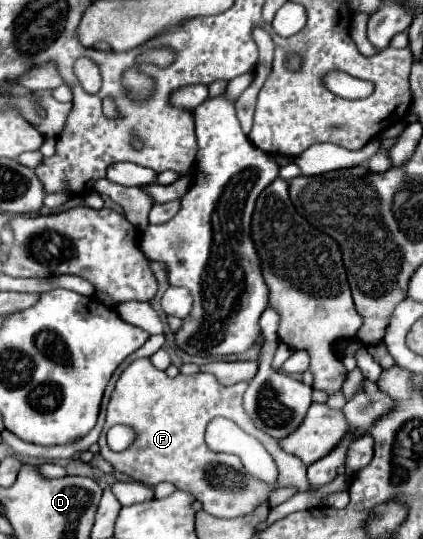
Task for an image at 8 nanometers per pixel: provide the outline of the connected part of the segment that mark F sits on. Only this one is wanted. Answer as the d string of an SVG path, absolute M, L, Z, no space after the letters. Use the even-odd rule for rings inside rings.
M137 359L121 373L111 401L107 405L105 427L99 437L101 455L107 463L113 465L115 471L125 473L139 483L151 487L161 481L173 483L177 489L201 501L203 509L209 515L225 519L235 519L253 513L259 505L269 503L269 495L279 487L295 487L297 491L307 491L309 481L307 467L303 465L303 461L293 455L287 455L279 447L277 439L259 431L253 425L253 421L245 415L245 389L245 381L231 387L223 387L209 373L177 375L175 379L171 379L163 371L155 369L149 359ZM213 417L227 417L235 421L245 433L253 435L263 443L263 447L269 451L279 469L279 475L273 483L265 483L249 475L237 455L215 453L205 445L205 427ZM117 423L129 425L137 431L135 443L121 453L111 451L105 443L105 431Z

